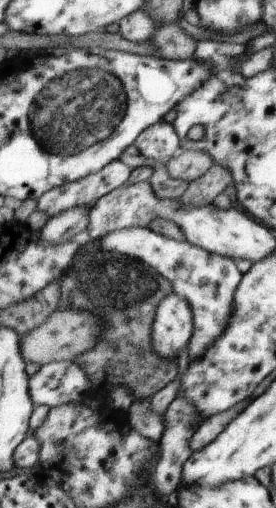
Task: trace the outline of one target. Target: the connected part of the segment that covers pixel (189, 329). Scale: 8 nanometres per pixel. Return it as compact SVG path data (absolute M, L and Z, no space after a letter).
M168 294L158 305L152 324L152 352L156 352L164 360L177 360L179 353L188 350L193 333L193 314L188 300L180 298L179 294Z

